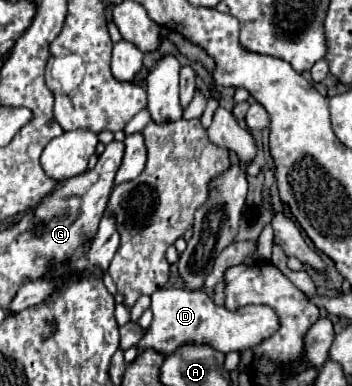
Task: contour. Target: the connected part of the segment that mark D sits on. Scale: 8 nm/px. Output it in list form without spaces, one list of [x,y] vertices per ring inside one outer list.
[[[158,289],[152,295],[154,311],[152,325],[148,327],[146,335],[138,343],[138,351],[156,349],[164,355],[176,353],[178,347],[196,343],[196,345],[210,345],[216,351],[230,353],[230,351],[244,351],[258,345],[264,337],[270,337],[278,329],[278,317],[274,309],[266,305],[246,305],[238,311],[228,311],[226,307],[216,307],[214,301],[204,291],[184,291],[184,289]]]

